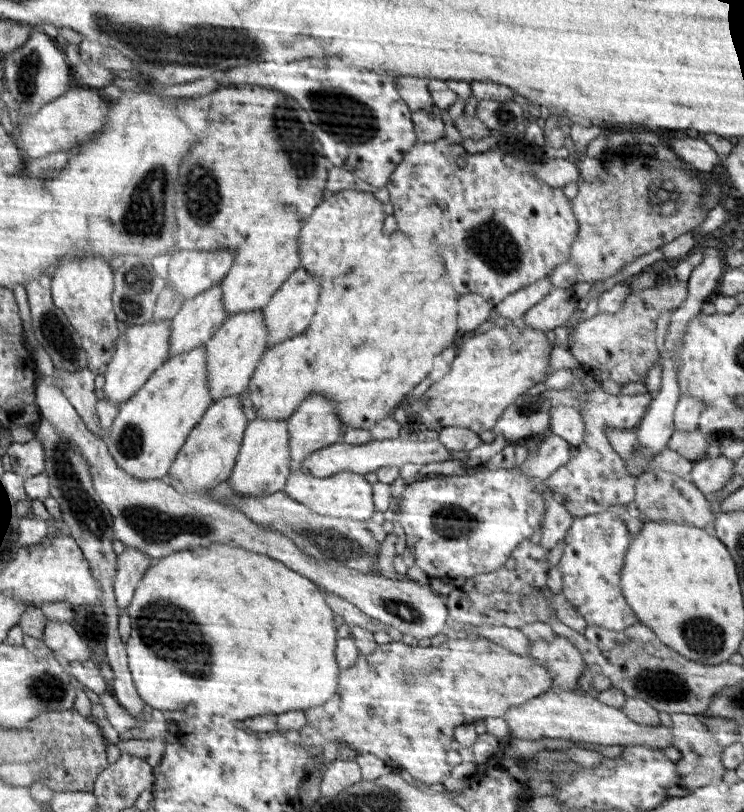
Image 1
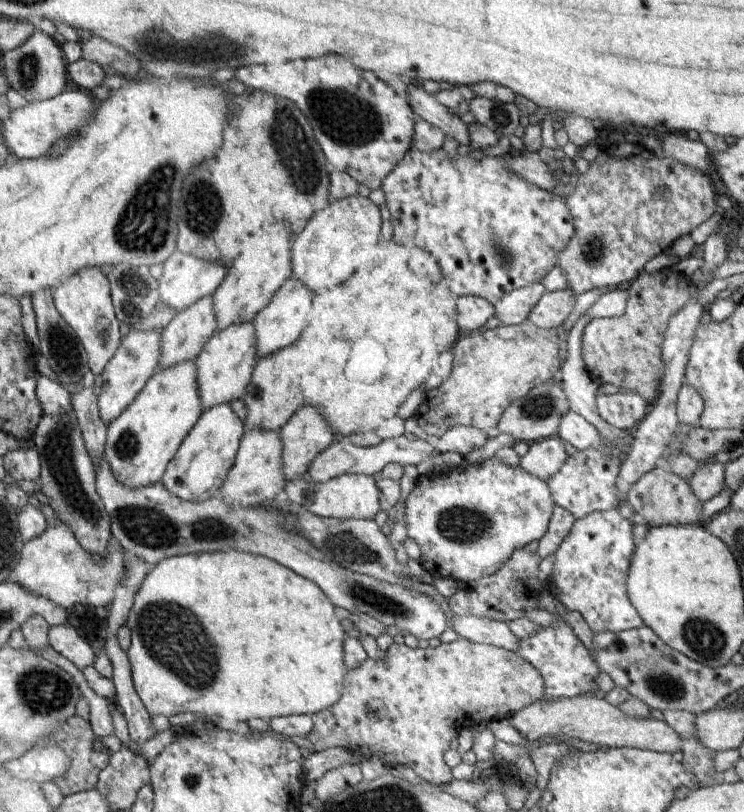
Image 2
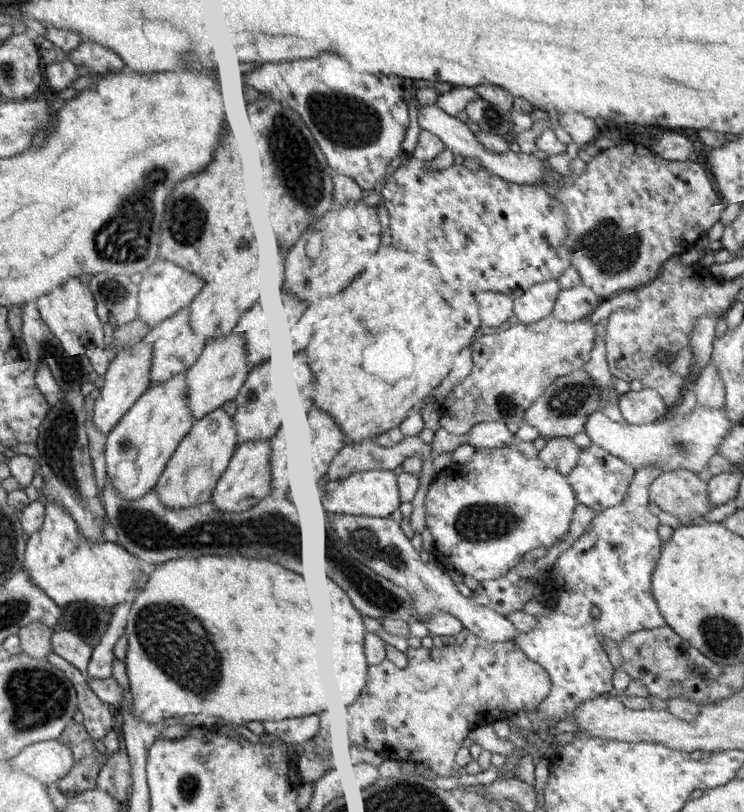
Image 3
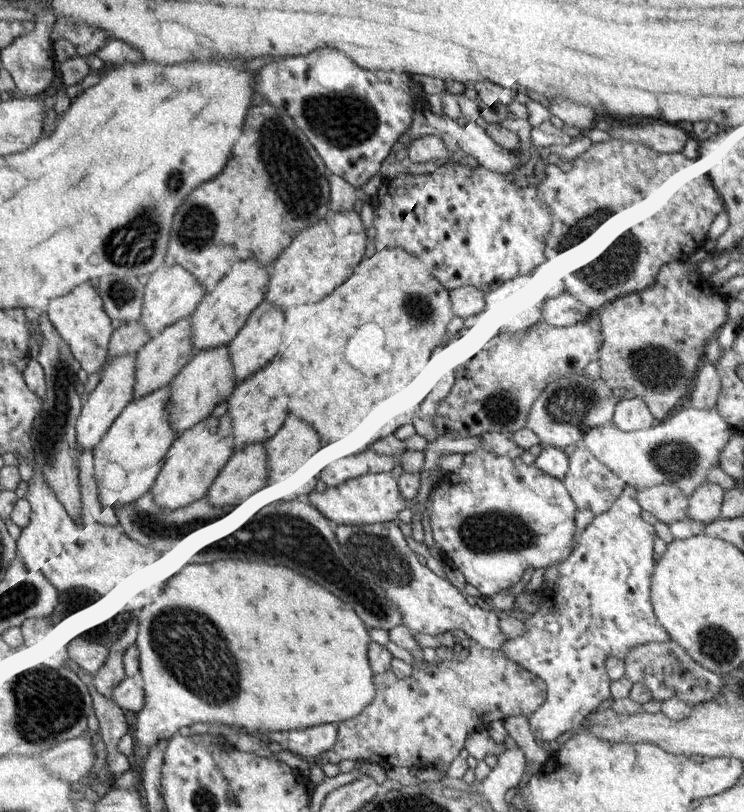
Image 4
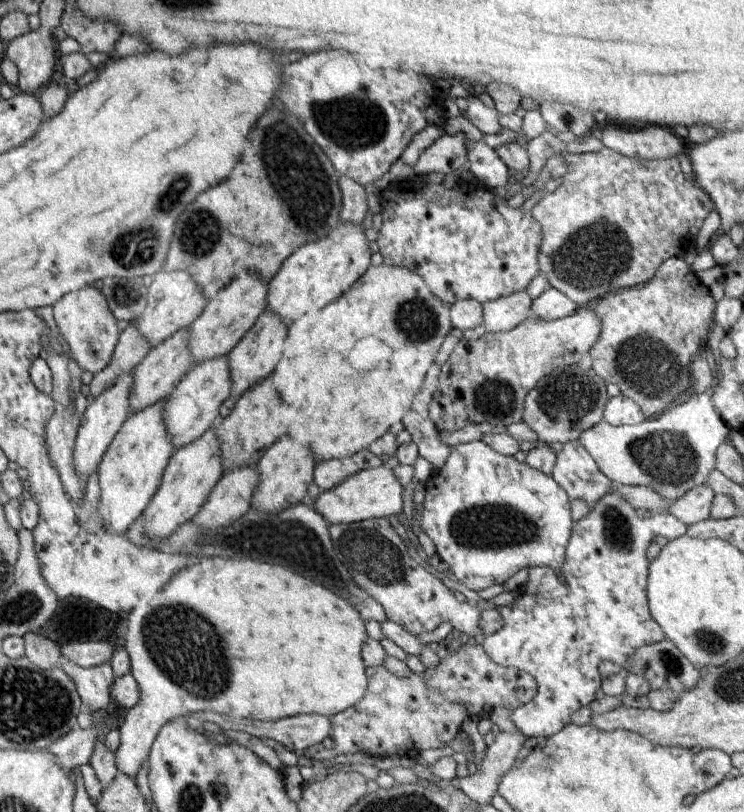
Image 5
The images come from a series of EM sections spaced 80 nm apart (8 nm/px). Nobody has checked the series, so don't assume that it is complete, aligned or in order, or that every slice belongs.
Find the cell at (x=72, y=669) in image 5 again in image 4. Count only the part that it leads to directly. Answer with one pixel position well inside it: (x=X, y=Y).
(x=111, y=675)

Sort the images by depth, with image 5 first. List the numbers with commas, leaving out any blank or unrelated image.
5, 4, 3, 2, 1

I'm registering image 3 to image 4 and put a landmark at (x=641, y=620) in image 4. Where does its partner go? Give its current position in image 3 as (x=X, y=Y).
(x=647, y=613)

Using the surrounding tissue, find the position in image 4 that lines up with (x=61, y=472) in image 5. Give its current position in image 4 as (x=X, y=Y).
(x=53, y=471)

